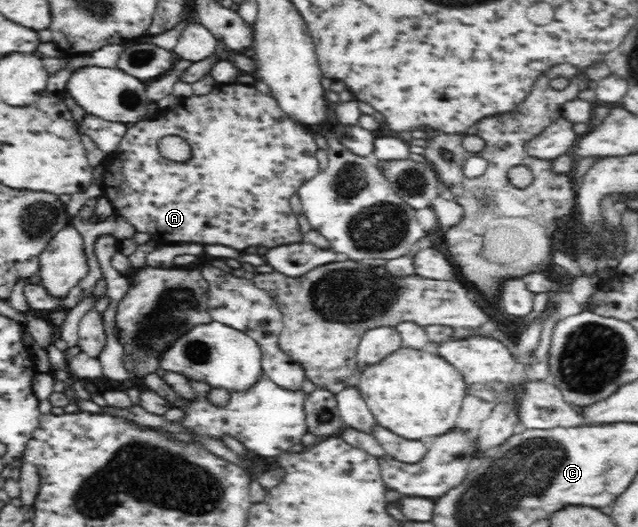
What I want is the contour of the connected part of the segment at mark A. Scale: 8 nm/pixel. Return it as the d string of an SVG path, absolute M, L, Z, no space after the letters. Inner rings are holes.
M218 83L219 87L206 95L193 95L188 98L183 98L177 104L167 111L167 115L161 115L156 120L140 121L128 126L125 137L121 140L118 150L115 155L111 155L109 166L105 167L104 179L101 182L104 196L114 205L116 214L128 219L137 229L138 232L148 233L152 239L161 246L168 244L194 243L206 247L217 247L218 245L226 245L238 249L239 251L251 247L251 245L259 246L263 250L268 250L281 245L289 245L303 241L303 235L299 228L297 215L289 206L289 199L298 193L298 189L307 180L311 180L321 171L321 165L317 160L317 151L319 147L313 138L312 132L305 127L299 127L299 123L295 123L293 119L288 118L280 110L269 93L261 93L259 89L255 89L254 85L233 83L231 85L223 85ZM167 136L182 137L193 150L193 161L188 164L175 163L165 159L158 152L159 140Z

